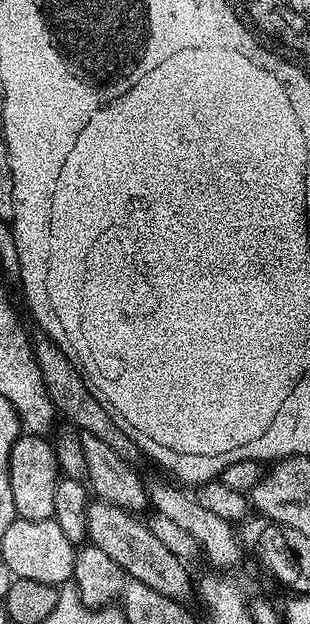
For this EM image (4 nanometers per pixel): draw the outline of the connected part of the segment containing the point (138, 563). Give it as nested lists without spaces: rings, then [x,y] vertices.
[[[89,501],[87,541],[102,548],[102,552],[106,552],[106,556],[110,556],[114,564],[121,566],[134,580],[146,584],[146,588],[154,588],[154,592],[162,592],[162,596],[170,596],[177,602],[187,603],[188,597],[191,594],[193,597],[194,594],[194,578],[192,582],[192,574],[188,571],[191,569],[182,559],[174,556],[174,552],[170,552],[170,548],[166,548],[166,544],[162,544],[162,540],[158,540],[154,532],[150,532],[147,524],[136,518],[139,517],[135,513],[109,502]]]

